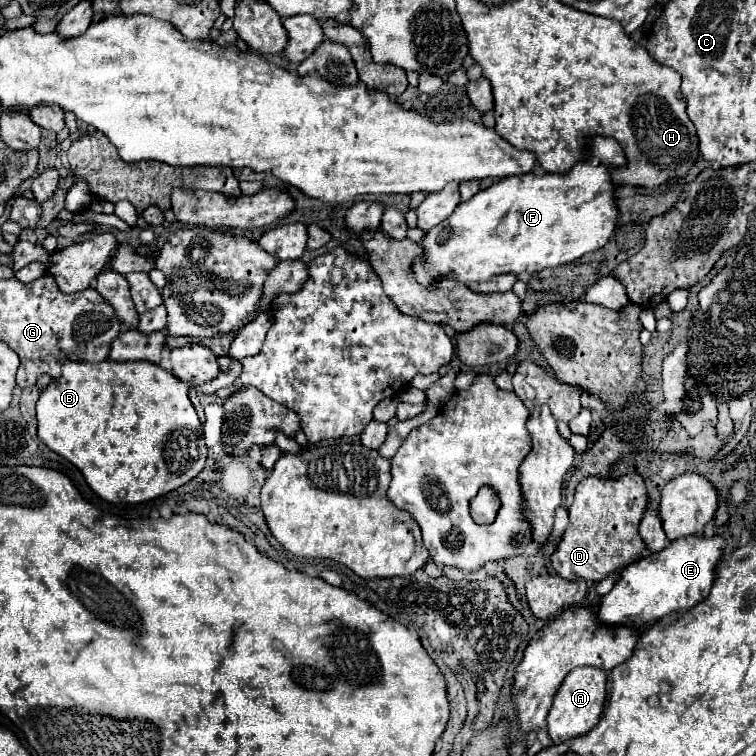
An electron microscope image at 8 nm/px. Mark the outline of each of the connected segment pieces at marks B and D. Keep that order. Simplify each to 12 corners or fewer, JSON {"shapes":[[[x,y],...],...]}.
{"shapes":[[[67,362],[39,438],[111,504],[205,466],[183,380]],[[639,474],[587,476],[551,556],[599,582],[639,560],[649,504]]]}

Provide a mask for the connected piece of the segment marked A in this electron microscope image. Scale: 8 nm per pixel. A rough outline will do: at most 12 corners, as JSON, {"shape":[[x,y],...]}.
{"shape":[[575,668],[559,686],[547,732],[553,744],[601,718],[607,674]]}

